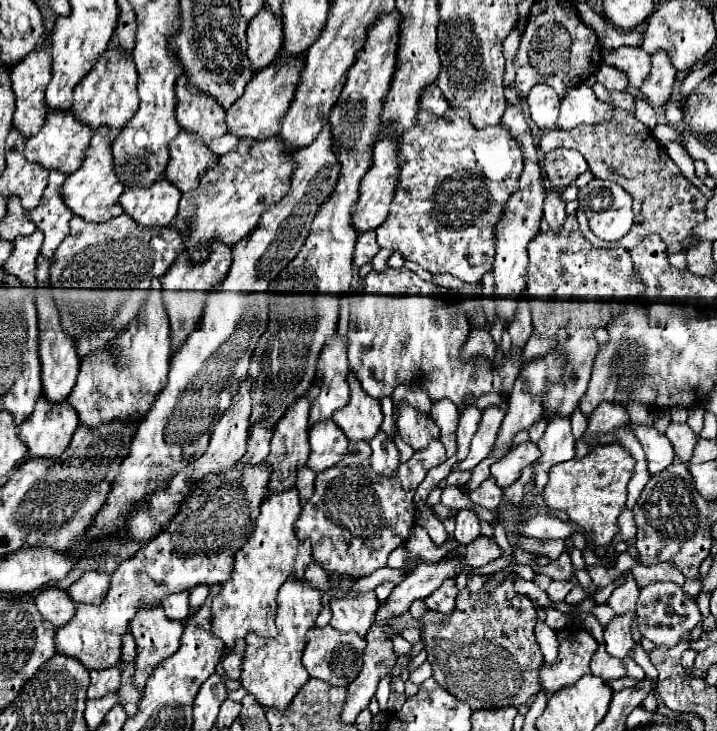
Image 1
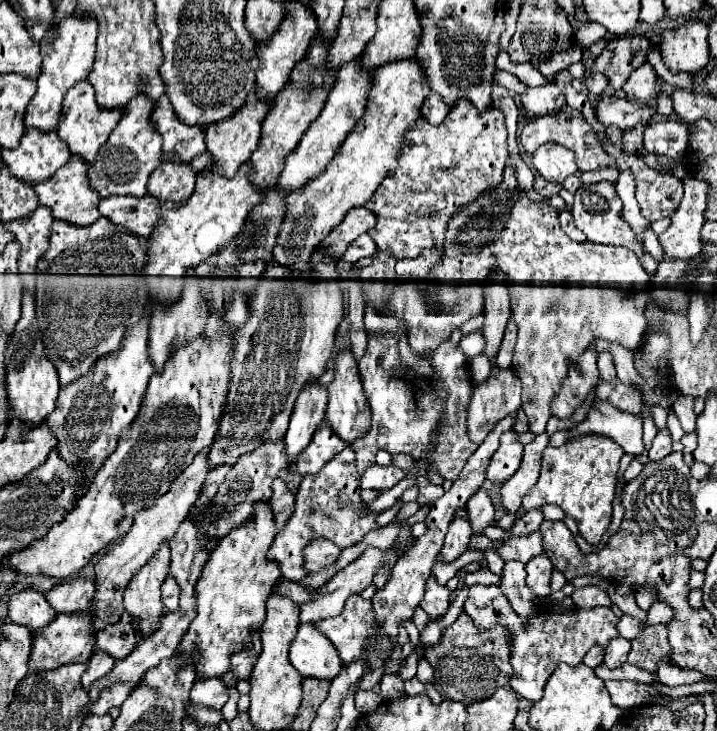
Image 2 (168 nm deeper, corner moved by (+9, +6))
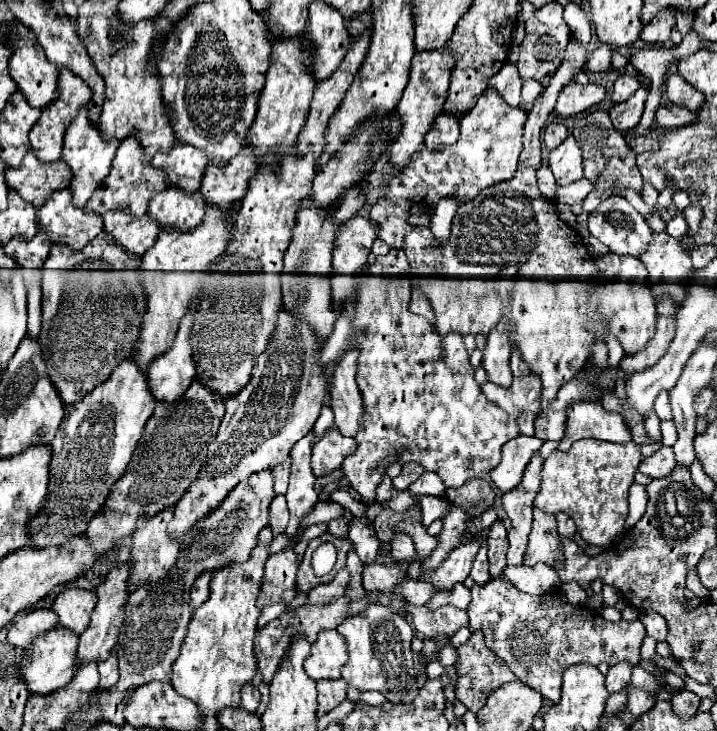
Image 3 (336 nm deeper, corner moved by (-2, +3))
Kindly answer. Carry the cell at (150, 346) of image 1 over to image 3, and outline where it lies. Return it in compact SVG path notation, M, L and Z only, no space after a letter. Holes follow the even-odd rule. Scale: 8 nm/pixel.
M126 358L106 382L66 408L66 416L52 440L54 454L50 462L50 484L42 506L48 526L30 538L30 546L42 548L64 544L68 538L84 532L88 518L92 518L104 504L110 484L124 474L154 406L156 398L152 396L146 372L134 358Z

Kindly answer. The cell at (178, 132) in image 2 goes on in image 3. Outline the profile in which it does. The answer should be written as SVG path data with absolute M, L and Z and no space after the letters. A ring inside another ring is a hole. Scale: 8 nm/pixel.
M176 142L168 154L156 154L152 164L168 172L172 186L180 186L184 192L196 192L200 190L208 158L202 150Z

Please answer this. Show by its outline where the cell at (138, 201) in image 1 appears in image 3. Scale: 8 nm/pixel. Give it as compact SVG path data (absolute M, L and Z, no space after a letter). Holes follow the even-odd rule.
M110 210L102 216L102 220L104 230L112 234L120 246L134 254L144 254L160 234L160 224L148 214L136 218L126 210Z

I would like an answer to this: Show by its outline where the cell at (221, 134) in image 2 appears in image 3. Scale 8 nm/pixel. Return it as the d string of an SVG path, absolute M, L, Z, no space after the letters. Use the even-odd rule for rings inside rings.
M242 146L240 154L236 154L228 164L216 166L208 164L206 174L202 178L200 192L204 194L208 204L228 208L234 200L242 200L250 178L258 170L258 158L252 146Z

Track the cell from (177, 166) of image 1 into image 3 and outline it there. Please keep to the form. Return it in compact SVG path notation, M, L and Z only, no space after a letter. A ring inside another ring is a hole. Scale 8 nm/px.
M168 186L150 200L148 214L158 220L162 228L192 230L202 222L204 210L206 202L200 192L186 194L178 186Z

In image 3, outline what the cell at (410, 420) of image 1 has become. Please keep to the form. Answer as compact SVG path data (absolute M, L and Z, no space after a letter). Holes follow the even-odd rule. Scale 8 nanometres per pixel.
M392 248L386 256L378 256L372 266L364 268L364 274L380 274L360 276L356 294L354 328L360 346L356 382L360 386L366 412L360 434L356 434L358 448L342 464L346 478L360 494L360 502L364 506L376 502L376 488L382 482L386 468L394 462L416 462L424 466L424 470L438 474L446 488L458 488L472 478L488 476L502 458L502 446L518 436L516 418L504 414L504 410L484 398L480 384L474 380L474 368L462 336L452 332L446 338L440 338L426 318L408 310L410 280L402 276L410 276L410 266L402 250ZM388 276L392 278L392 310L388 310Z

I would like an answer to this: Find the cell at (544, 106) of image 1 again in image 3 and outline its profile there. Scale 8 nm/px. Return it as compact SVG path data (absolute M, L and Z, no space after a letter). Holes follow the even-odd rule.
M572 81L568 86L562 88L558 102L554 106L554 114L556 116L574 116L590 106L600 104L606 98L606 88L600 84L580 84L580 82Z

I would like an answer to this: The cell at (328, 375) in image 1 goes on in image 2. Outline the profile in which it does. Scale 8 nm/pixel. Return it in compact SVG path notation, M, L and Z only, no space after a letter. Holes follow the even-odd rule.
M319 383L307 385L297 397L291 423L285 435L285 453L289 465L295 463L297 455L311 443L313 433L321 425L327 407L327 387L319 387Z

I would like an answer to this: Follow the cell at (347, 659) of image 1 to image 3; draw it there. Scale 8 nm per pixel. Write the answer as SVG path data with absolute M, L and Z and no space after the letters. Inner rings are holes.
M322 630L312 642L310 656L304 662L304 670L312 680L336 680L340 678L340 670L348 660L348 652L344 646L344 638L336 630Z

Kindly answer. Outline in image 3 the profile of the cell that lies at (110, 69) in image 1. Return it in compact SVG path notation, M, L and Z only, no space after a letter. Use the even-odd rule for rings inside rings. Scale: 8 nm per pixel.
M82 106L78 116L74 118L74 122L68 126L66 136L64 136L64 150L62 150L62 160L72 168L72 192L74 192L74 202L76 206L84 206L86 200L92 196L92 192L96 190L96 186L100 184L102 178L108 176L110 172L110 164L116 156L118 150L118 140L104 140L100 130L96 126L92 126L92 120L88 120L88 106Z

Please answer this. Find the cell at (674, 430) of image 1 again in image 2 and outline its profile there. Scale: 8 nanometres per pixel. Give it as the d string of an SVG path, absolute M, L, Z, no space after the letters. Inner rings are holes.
M663 429L659 431L659 435L653 439L653 447L649 449L649 461L661 461L663 457L667 457L671 453L671 437L669 431Z

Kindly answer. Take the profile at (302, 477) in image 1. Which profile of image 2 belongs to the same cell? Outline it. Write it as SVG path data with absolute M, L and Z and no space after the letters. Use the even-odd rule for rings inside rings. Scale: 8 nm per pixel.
M279 477L273 481L271 509L273 509L273 517L275 517L275 527L277 527L277 531L281 531L281 527L285 527L285 523L289 521L289 517L295 511L295 495L287 489L287 485Z

